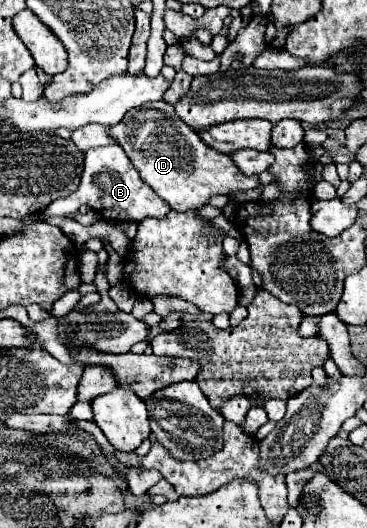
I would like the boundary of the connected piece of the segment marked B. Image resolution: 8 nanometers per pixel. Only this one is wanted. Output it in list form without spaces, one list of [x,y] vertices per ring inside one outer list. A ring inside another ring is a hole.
[[[115,143],[115,145],[105,145],[105,147],[95,147],[85,153],[85,169],[81,177],[81,185],[73,195],[67,195],[65,199],[53,201],[43,215],[53,217],[61,215],[67,217],[69,213],[75,213],[79,205],[89,205],[93,211],[101,213],[103,219],[109,221],[135,221],[139,223],[145,217],[165,217],[169,213],[169,205],[157,197],[157,193],[139,177],[139,171],[131,165],[127,159],[125,151]]]

